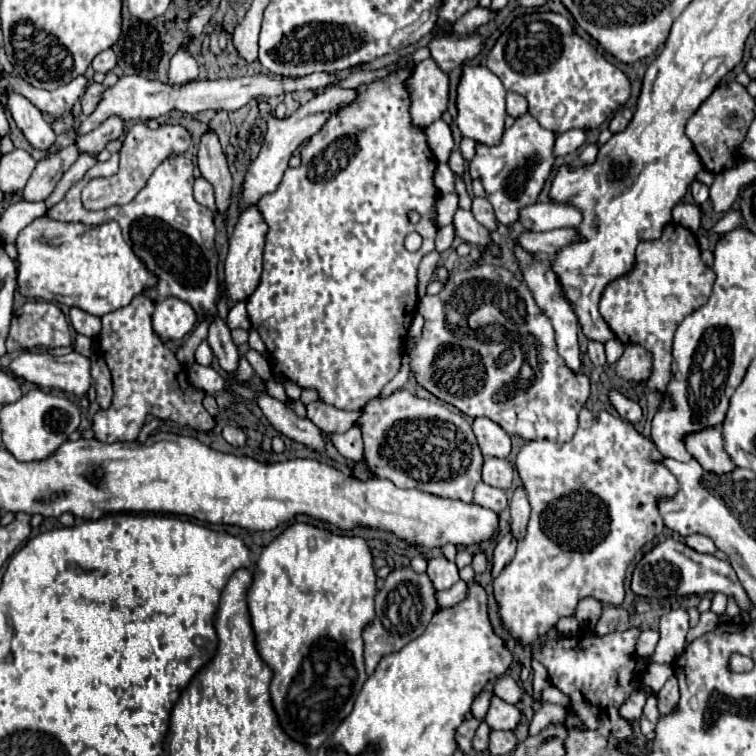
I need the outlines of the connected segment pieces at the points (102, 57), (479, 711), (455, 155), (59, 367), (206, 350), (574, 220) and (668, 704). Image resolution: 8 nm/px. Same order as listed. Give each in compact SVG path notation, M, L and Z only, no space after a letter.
M112 48L100 52L100 54L94 58L94 62L92 62L92 68L94 68L96 72L104 72L104 74L110 72L114 66L116 66L116 54L114 54Z
M483 691L482 694L480 694L480 696L478 696L476 700L474 700L474 704L472 704L472 710L470 710L474 718L482 720L482 718L486 716L486 712L488 712L486 708L488 708L488 704L490 704L490 700L493 695L494 695L493 691L490 692Z
M458 148L452 150L452 154L450 154L450 158L448 158L448 166L452 168L452 172L464 174L464 158L462 158L462 154L460 154Z
M74 350L64 356L22 352L12 360L10 372L26 382L34 382L44 388L58 388L76 396L84 396L92 386L90 358Z
M202 342L198 348L196 348L196 362L202 364L202 366L210 366L212 362L212 350L206 342Z
M530 204L520 208L518 222L526 230L534 232L544 232L544 230L554 230L554 228L576 228L582 220L580 210L568 204Z
M670 676L670 678L666 680L666 684L662 686L662 690L656 692L656 700L658 700L658 710L660 710L660 714L670 714L670 712L676 708L678 698L680 698L678 680L676 680L676 676Z

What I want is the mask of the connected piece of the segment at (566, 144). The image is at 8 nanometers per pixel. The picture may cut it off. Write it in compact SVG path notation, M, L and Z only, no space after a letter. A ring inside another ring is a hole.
M568 130L568 132L562 132L560 136L556 136L554 154L556 156L562 156L562 154L576 152L584 142L586 142L584 130Z

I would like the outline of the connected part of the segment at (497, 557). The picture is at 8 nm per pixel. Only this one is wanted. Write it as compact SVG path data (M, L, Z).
M508 532L506 536L502 536L494 548L494 556L492 556L492 580L502 572L502 568L512 560L512 556L516 554L516 538Z

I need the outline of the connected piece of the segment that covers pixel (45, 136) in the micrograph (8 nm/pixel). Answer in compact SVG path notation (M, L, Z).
M6 92L6 106L8 106L16 126L24 132L24 136L28 138L28 142L34 148L48 150L54 144L56 136L54 136L50 124L46 122L42 112L30 100L26 100L20 94Z

